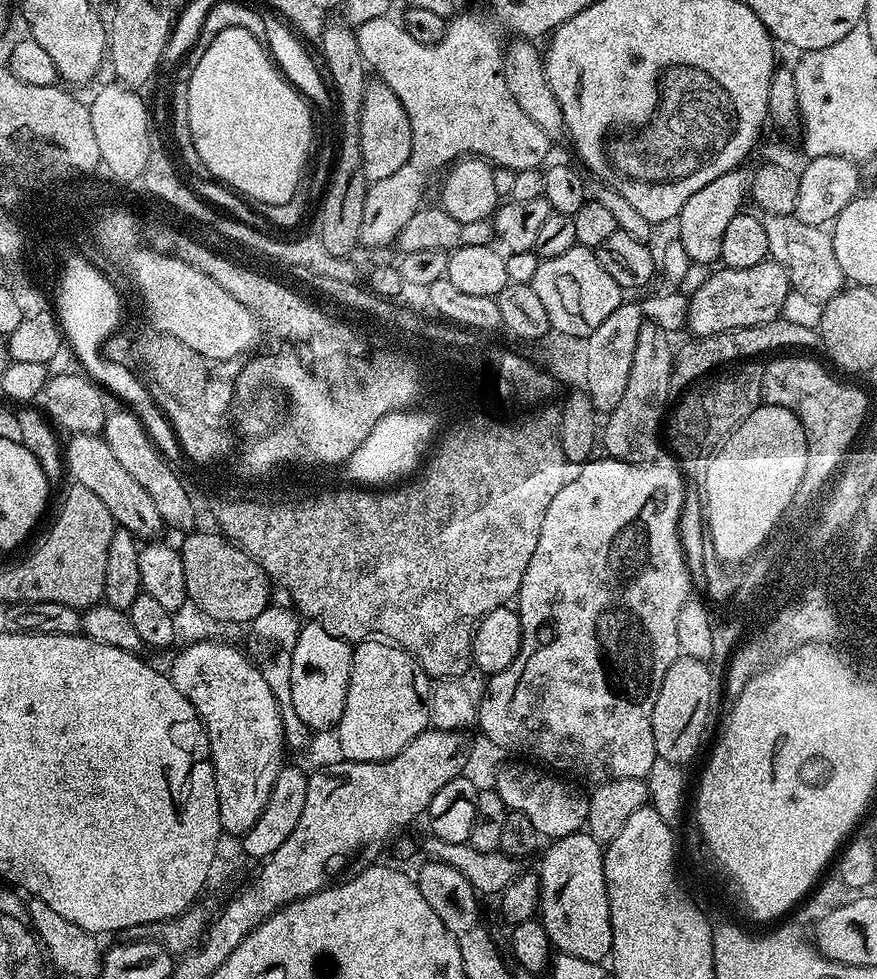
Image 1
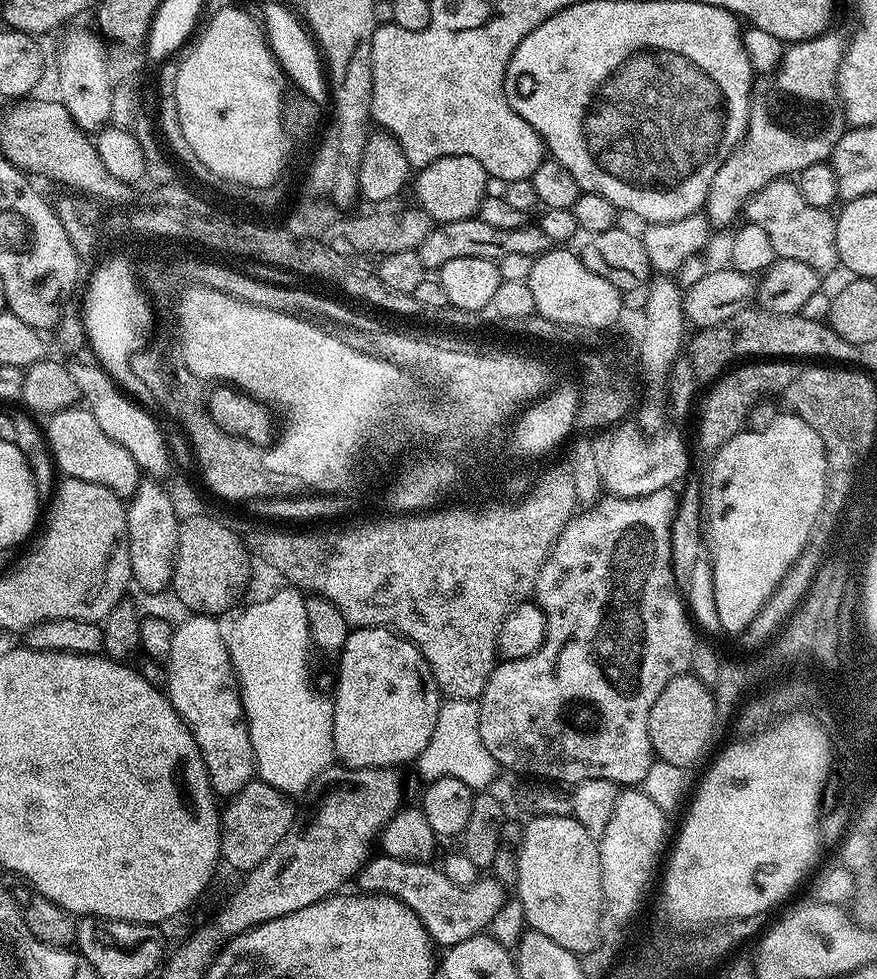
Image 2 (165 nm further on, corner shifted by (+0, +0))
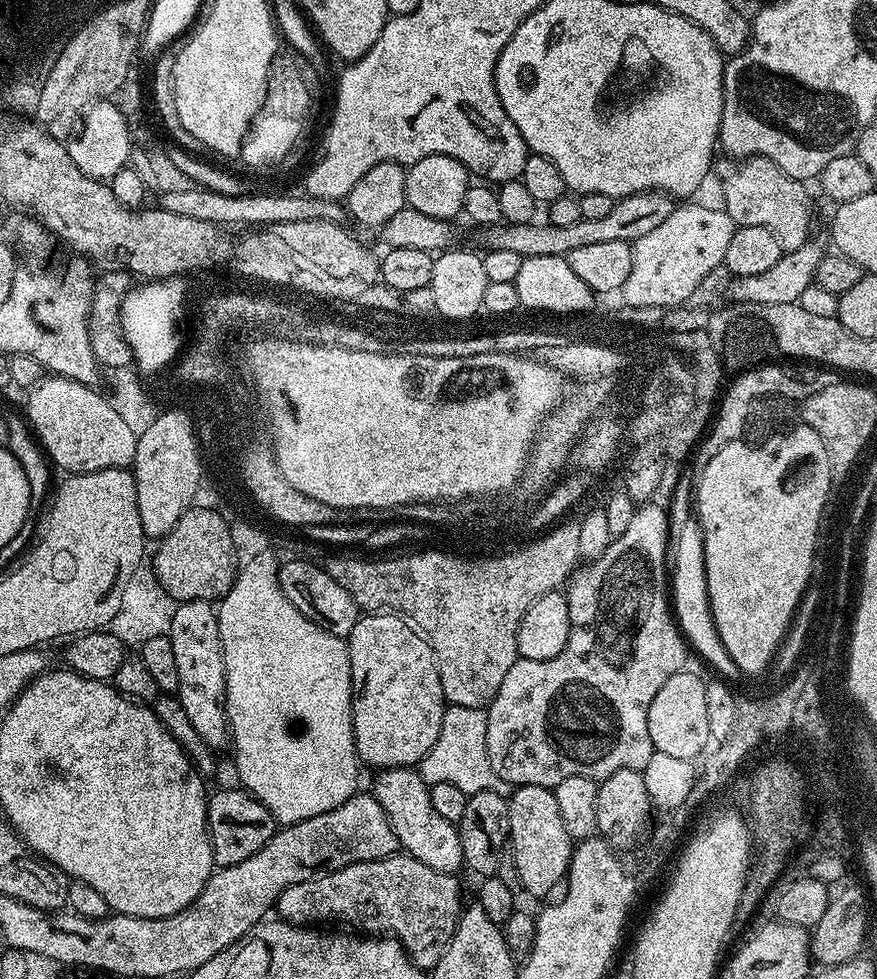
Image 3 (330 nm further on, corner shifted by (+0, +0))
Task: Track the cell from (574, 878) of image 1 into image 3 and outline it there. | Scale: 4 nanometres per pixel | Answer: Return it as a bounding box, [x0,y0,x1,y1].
[508,784,574,896]

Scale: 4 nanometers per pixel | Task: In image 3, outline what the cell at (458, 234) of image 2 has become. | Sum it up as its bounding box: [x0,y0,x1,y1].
[486,192,674,257]

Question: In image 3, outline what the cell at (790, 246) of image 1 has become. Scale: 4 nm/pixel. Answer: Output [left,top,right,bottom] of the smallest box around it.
[720,156,812,252]

